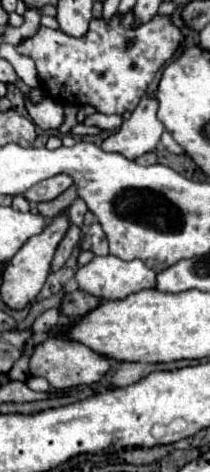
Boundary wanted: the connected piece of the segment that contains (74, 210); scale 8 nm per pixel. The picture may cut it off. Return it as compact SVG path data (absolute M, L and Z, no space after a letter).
M82 199L74 201L74 203L68 207L70 221L72 221L76 227L80 227L80 229L82 229L82 225L84 225L84 213L86 213L86 211L88 211L88 207L86 207L86 203L84 203Z

